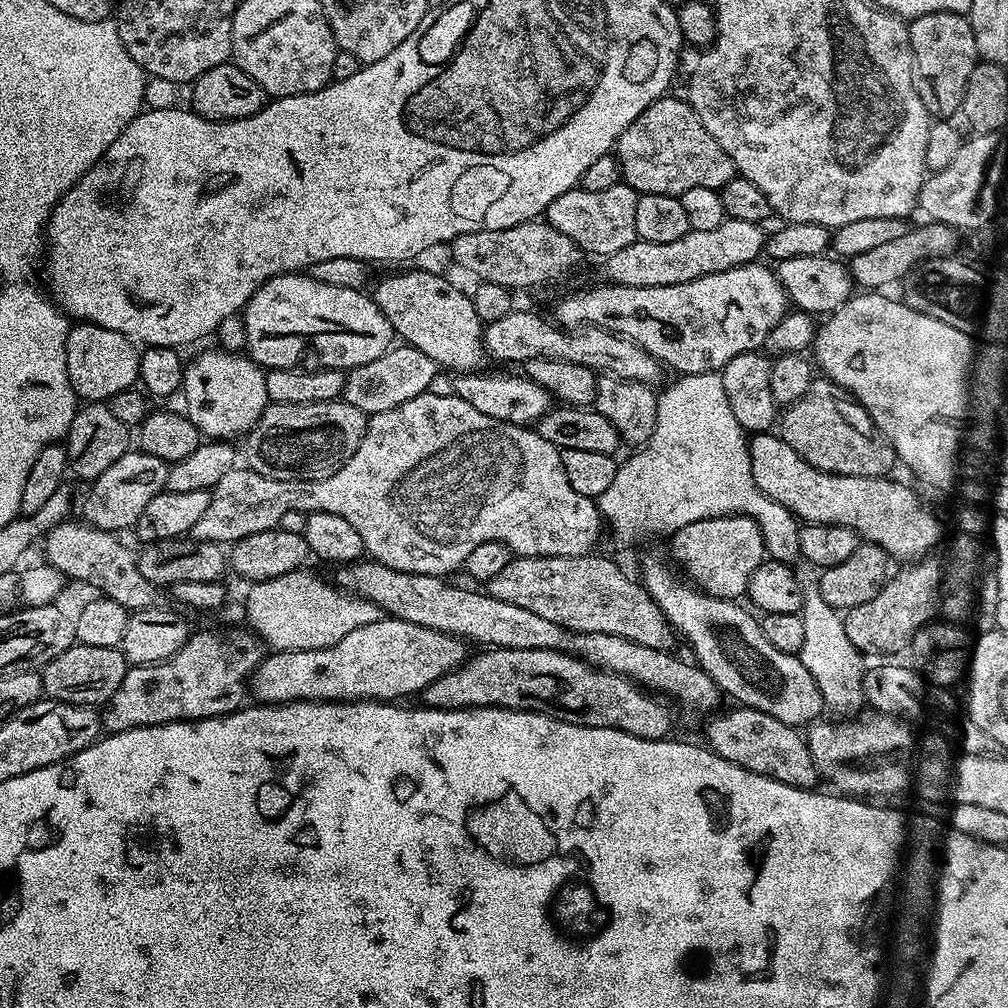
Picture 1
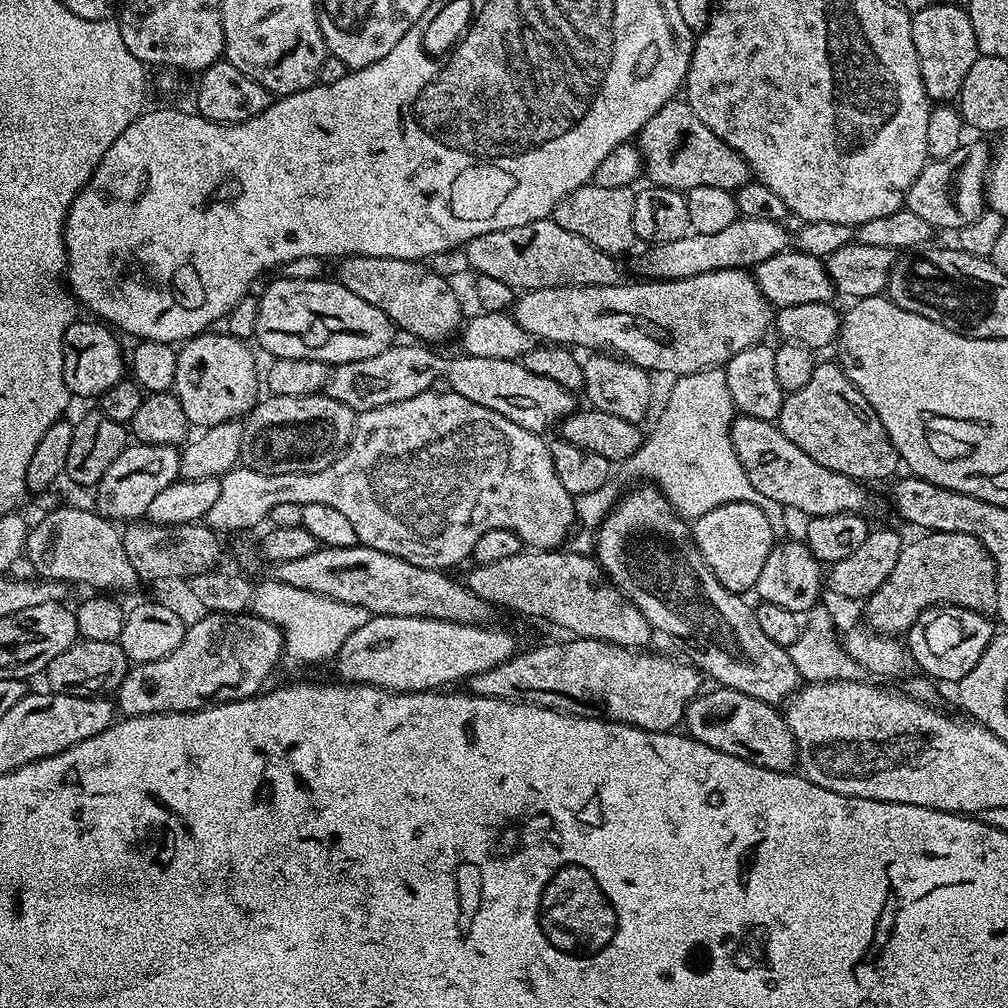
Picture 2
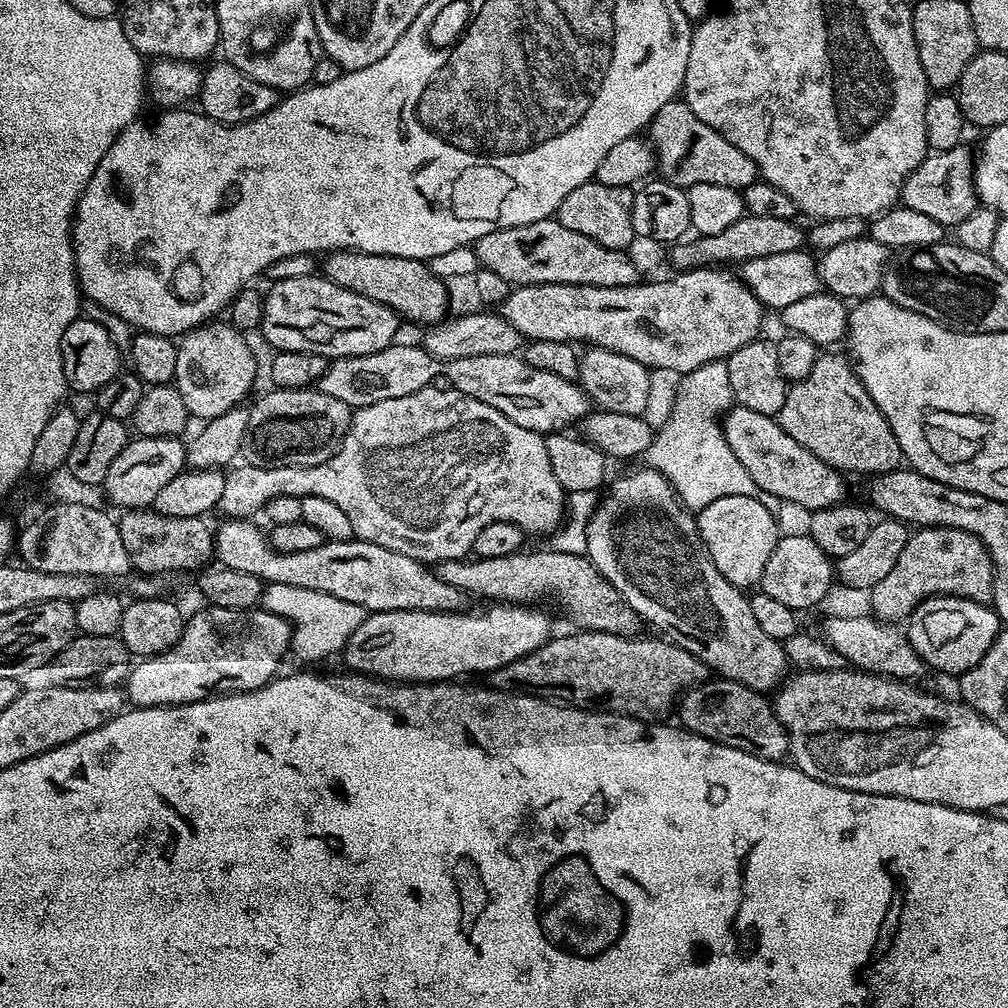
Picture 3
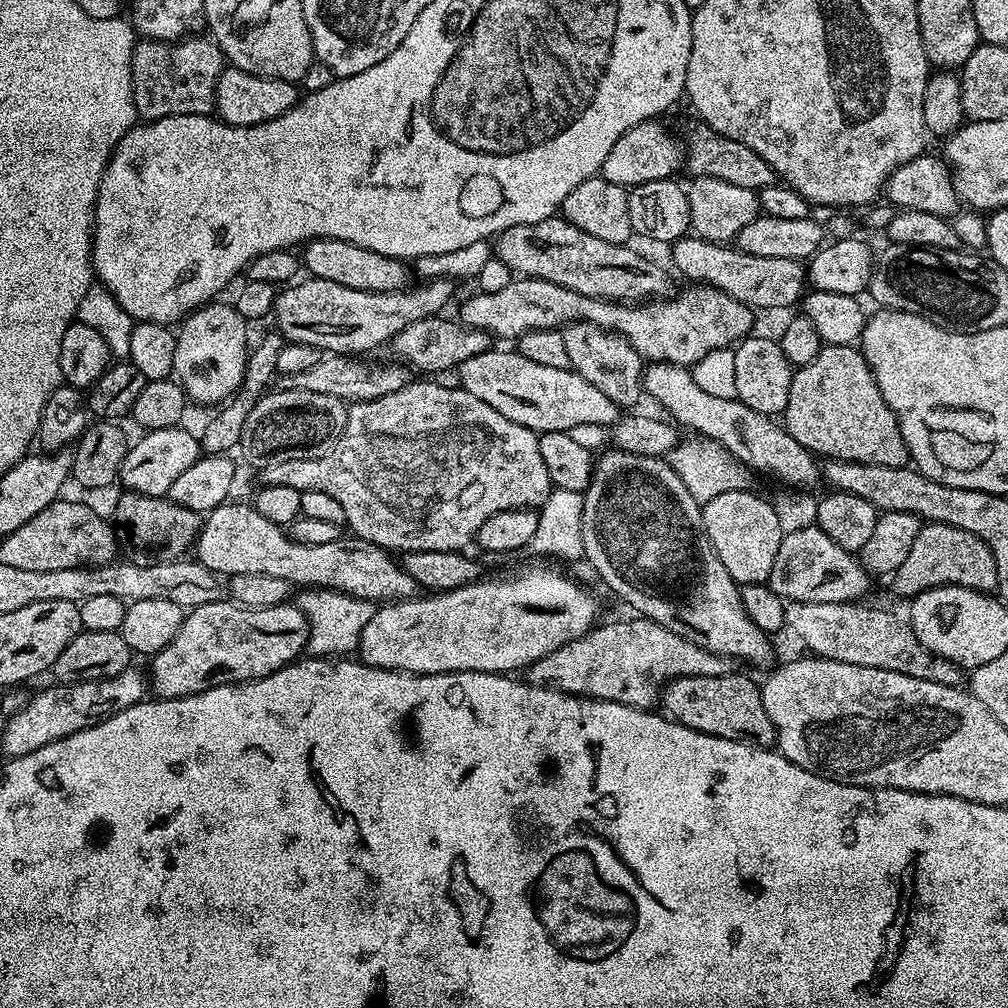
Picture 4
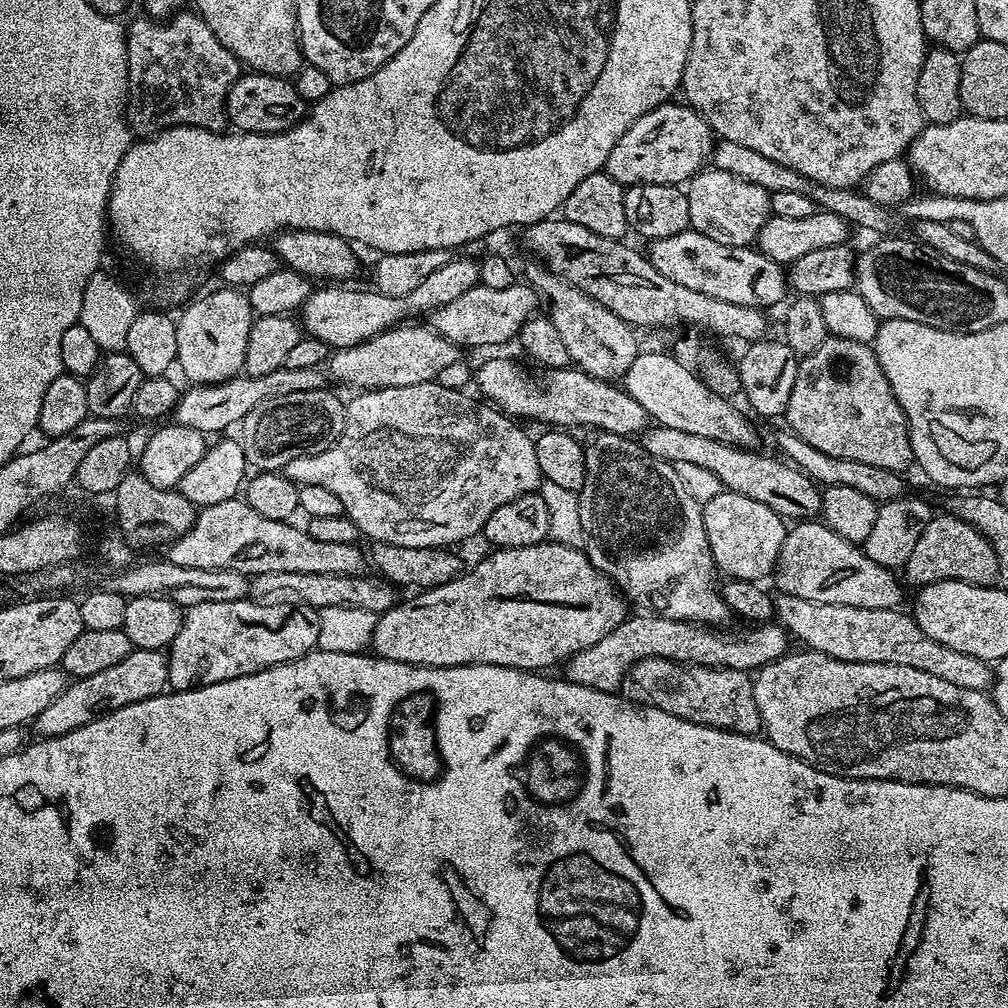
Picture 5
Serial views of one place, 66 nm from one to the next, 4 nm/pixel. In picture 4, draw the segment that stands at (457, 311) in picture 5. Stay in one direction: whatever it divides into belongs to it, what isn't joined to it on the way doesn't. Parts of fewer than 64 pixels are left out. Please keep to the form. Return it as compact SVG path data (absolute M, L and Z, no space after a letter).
M514 278L510 286L495 294L477 291L460 308L459 323L477 328L493 337L519 338L530 330L563 329L565 324L584 320L608 332L617 332L645 361L657 364L691 366L706 358L715 348L732 348L753 331L753 309L730 294L707 286L688 286L685 292L647 302L628 303L599 300L578 294L572 288L554 282Z

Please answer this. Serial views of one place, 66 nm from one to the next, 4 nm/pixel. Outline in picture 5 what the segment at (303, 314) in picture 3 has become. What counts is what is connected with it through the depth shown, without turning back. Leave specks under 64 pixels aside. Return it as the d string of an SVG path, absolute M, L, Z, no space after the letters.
M453 258L446 262L446 266L434 270L434 274L426 278L426 282L422 282L405 296L387 296L375 290L355 292L354 289L348 288L352 286L317 287L302 305L303 331L326 342L333 349L349 348L358 342L374 338L379 332L387 332L409 318L420 318L423 312L431 314L437 308L454 302L454 298L459 298L461 294L466 294L466 290L479 284L479 263L472 258L463 259Z

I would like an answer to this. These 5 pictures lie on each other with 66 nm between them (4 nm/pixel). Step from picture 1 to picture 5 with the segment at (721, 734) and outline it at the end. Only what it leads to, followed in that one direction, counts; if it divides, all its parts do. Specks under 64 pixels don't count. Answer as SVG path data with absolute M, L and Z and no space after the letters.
M655 656L642 658L634 664L630 684L631 680L631 695L637 701L650 704L658 710L666 710L666 714L743 736L754 736L761 731L758 702L754 702L752 689L753 677L747 672L729 668L702 668L698 664Z

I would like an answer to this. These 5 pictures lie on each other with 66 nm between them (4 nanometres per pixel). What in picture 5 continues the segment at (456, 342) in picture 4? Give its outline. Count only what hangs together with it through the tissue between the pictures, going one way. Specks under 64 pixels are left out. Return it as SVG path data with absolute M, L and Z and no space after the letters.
M404 322L349 348L335 349L326 361L326 372L338 383L356 388L352 390L414 386L440 378L460 355L461 349L442 338L442 334L438 334L431 326L424 325L423 328L420 322Z

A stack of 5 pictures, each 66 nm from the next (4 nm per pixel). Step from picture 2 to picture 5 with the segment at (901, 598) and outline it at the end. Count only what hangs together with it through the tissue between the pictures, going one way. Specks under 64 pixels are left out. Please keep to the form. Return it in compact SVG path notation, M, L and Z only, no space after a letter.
M938 514L928 521L902 569L907 580L918 588L944 580L992 586L997 583L999 571L997 554L989 540L977 528L951 514Z

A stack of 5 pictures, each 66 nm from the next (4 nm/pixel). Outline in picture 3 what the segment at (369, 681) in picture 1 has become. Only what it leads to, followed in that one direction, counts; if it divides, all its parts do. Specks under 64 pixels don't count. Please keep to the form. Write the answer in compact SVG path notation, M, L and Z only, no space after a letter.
M492 602L481 612L427 612L426 610L390 610L365 615L362 626L350 634L344 647L342 659L353 673L375 676L389 682L452 682L457 678L468 678L471 672L491 674L505 668L523 656L538 650L550 638L548 616L536 606Z

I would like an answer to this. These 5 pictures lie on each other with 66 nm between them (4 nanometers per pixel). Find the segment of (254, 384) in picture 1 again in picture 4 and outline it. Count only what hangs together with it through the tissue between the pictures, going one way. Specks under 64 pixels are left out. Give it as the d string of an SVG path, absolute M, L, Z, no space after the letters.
M209 302L196 309L178 328L172 371L191 403L193 400L196 404L223 405L239 392L244 383L250 351L250 324L231 303L220 303Z

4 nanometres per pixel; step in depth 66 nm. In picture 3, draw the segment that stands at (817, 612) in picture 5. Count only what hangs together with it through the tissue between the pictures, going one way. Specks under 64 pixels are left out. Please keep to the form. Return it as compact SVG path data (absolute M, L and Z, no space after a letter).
M828 616L824 620L822 640L841 661L847 662L853 669L872 672L876 676L887 676L893 680L916 682L926 671L923 658L914 650L908 640L908 633L895 623L868 616Z

